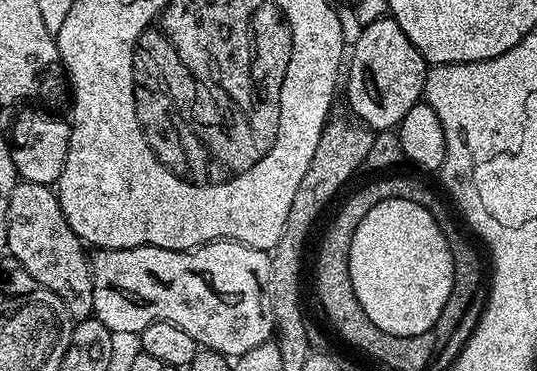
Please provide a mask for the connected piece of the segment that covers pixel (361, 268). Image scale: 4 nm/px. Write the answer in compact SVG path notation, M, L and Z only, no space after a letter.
M392 199L387 205L380 204L375 213L367 216L367 221L360 223L359 237L353 241L351 269L361 287L359 298L367 304L370 318L374 318L381 331L412 337L432 332L439 325L441 311L453 291L453 266L447 258L449 249L437 219L431 213L423 213L421 206Z

